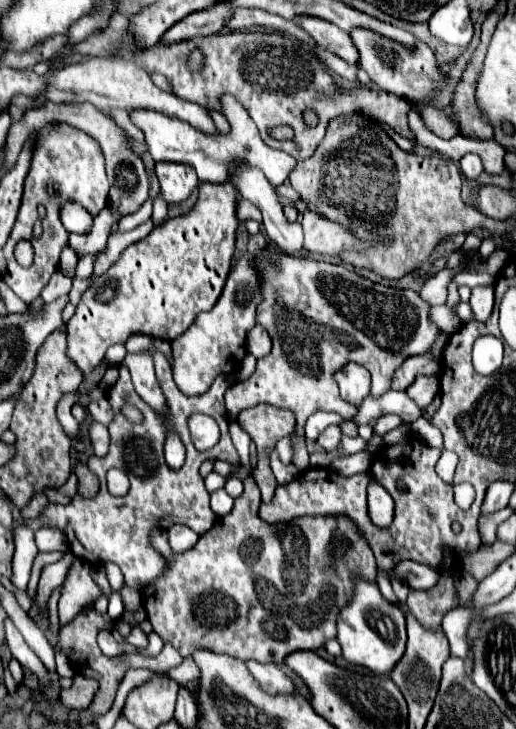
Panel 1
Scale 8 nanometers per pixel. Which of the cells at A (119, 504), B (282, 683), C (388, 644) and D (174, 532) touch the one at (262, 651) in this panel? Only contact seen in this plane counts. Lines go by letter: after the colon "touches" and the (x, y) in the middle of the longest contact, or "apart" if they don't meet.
A: touches (156, 578)
B: touches (262, 662)
C: touches (349, 601)
D: touches (188, 549)

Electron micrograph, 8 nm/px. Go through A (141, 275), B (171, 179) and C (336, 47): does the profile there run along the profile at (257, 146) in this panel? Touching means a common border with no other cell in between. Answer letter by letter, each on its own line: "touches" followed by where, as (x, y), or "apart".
A: touches (215, 182)
B: touches (182, 163)
C: apart

